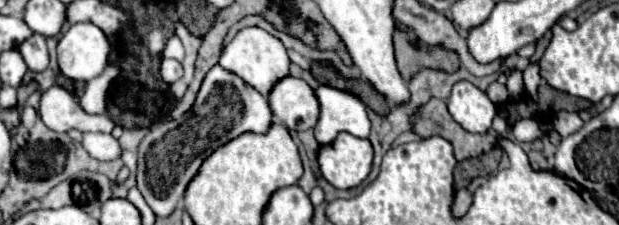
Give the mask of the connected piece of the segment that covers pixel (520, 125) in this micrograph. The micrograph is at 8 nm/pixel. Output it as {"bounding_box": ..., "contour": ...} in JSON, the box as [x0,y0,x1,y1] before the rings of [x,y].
{"bounding_box":[512,118,544,142],"contour":[[[526,118],[526,120],[520,120],[514,124],[512,128],[512,134],[518,142],[534,142],[538,138],[544,138],[544,134],[540,132],[540,126],[536,120],[532,118]]]}

